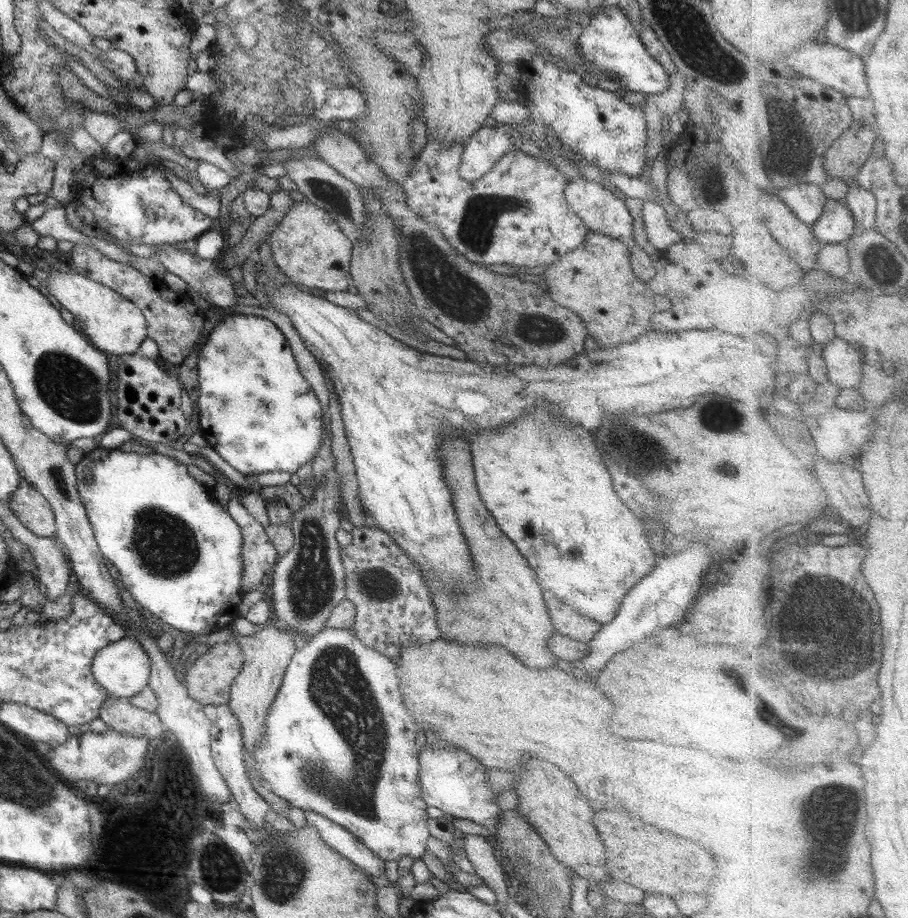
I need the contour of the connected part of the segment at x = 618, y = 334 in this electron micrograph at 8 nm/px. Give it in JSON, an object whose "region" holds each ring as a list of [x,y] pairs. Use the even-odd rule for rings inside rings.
{"region":[[[589,230],[580,246],[566,252],[556,262],[544,266],[541,273],[548,285],[547,291],[552,301],[560,307],[568,308],[582,319],[588,329],[588,336],[596,341],[599,348],[614,348],[629,341],[636,341],[653,330],[650,316],[658,311],[653,299],[655,292],[635,276],[630,266],[630,249],[623,242]]]}

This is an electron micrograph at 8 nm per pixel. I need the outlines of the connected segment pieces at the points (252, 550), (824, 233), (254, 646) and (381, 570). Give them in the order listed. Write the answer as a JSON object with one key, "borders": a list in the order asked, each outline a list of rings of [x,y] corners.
{"borders":[[[[234,496],[226,504],[228,514],[240,526],[242,533],[242,582],[241,590],[247,592],[248,588],[261,587],[264,574],[275,566],[280,557],[265,533],[265,527],[240,503]]],[[[834,198],[828,199],[823,217],[812,227],[822,244],[848,243],[859,230],[848,203]]],[[[271,618],[268,623],[263,624],[263,628],[257,633],[235,638],[240,645],[245,661],[240,674],[231,684],[227,705],[238,719],[237,723],[242,731],[245,766],[250,773],[255,773],[255,767],[250,764],[250,753],[254,751],[255,744],[259,742],[261,734],[265,732],[268,709],[276,698],[276,693],[281,687],[285,670],[293,654],[298,651],[292,632],[288,634],[288,632],[280,631],[283,628],[289,629],[285,623],[281,623],[281,620]]],[[[354,527],[349,533],[353,536],[352,542],[350,544],[341,546],[340,552],[341,559],[345,568],[346,596],[347,599],[351,600],[356,607],[356,620],[351,628],[353,633],[356,635],[356,638],[360,639],[364,645],[367,645],[368,648],[374,648],[380,652],[380,654],[390,658],[397,657],[400,649],[405,644],[431,643],[433,640],[440,638],[441,630],[439,629],[439,624],[437,623],[436,609],[432,604],[430,589],[425,586],[422,574],[419,568],[413,563],[413,560],[404,554],[404,550],[400,548],[400,545],[388,533],[385,533],[378,527]]]]}

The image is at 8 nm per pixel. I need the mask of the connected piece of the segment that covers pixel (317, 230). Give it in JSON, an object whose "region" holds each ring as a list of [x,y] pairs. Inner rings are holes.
{"region":[[[294,201],[286,216],[271,232],[267,242],[280,272],[291,281],[308,289],[329,292],[348,290],[353,280],[350,275],[353,242],[326,209],[310,201]]]}

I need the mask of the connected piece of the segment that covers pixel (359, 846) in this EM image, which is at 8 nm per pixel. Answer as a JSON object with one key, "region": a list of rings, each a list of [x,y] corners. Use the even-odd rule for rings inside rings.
{"region":[[[304,809],[304,816],[310,827],[314,827],[320,835],[320,839],[334,849],[338,854],[353,862],[356,866],[370,875],[380,876],[385,872],[384,863],[386,860],[378,858],[372,850],[366,848],[364,844],[354,834],[340,824],[335,824],[328,817],[320,813]]]}

